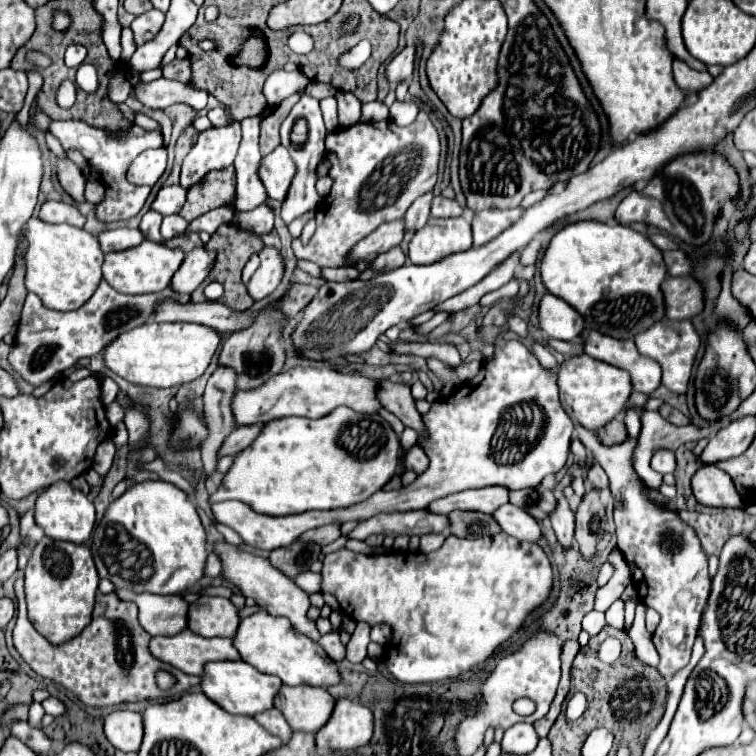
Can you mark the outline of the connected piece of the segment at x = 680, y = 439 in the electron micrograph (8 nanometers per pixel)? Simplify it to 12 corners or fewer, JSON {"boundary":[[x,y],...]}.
{"boundary":[[641,412],[635,472],[649,488],[663,480],[649,466],[659,448],[677,450],[711,428],[677,428],[657,412]]}

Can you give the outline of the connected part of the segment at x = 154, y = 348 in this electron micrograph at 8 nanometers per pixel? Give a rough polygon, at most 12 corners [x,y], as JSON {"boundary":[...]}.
{"boundary":[[149,322],[105,348],[131,384],[173,388],[207,370],[221,332]]}

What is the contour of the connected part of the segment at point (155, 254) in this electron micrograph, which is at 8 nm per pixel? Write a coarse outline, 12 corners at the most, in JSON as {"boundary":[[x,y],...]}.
{"boundary":[[145,240],[105,256],[103,278],[121,294],[161,292],[185,254]]}

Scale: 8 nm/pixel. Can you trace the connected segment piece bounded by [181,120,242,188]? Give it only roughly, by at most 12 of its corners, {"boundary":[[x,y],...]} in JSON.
{"boundary":[[241,123],[199,132],[181,186],[233,164]]}

